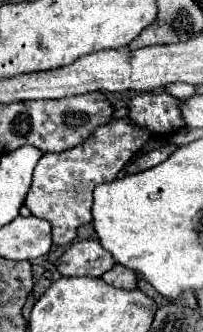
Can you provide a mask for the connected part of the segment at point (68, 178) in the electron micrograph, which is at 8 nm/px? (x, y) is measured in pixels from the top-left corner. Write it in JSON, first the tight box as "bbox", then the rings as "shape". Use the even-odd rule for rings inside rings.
{"bbox":[25,119,147,245],"shape":[[[119,119],[99,127],[85,143],[79,143],[69,151],[45,153],[41,157],[33,171],[33,183],[27,193],[25,207],[31,211],[31,215],[51,223],[55,245],[69,245],[77,237],[77,229],[91,221],[95,185],[113,181],[147,139],[147,131],[131,125],[129,119]]]}

